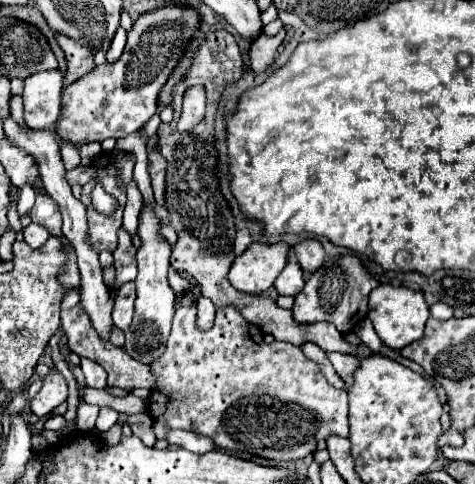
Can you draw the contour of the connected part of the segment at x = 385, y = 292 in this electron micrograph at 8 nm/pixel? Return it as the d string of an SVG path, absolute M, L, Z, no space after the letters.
M380 284L369 294L367 317L372 320L376 334L386 346L390 346L392 350L402 350L404 346L422 338L426 320L430 318L430 310L422 292L410 290L406 286L396 288L390 284Z

